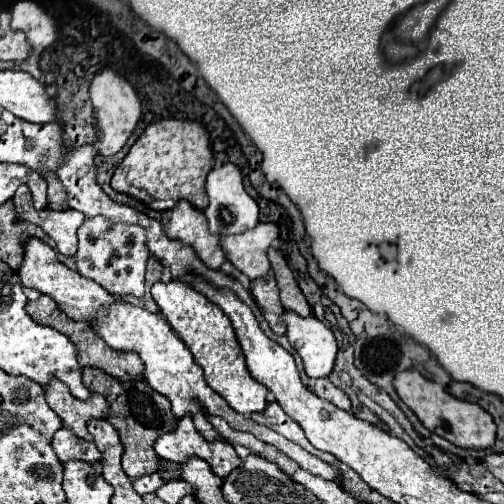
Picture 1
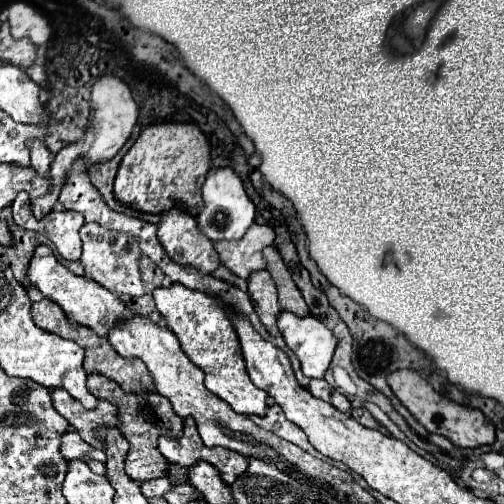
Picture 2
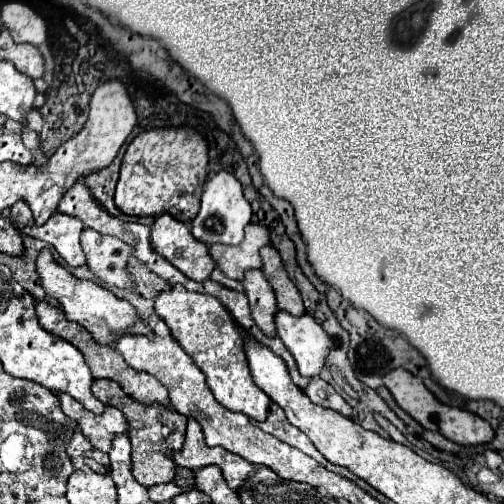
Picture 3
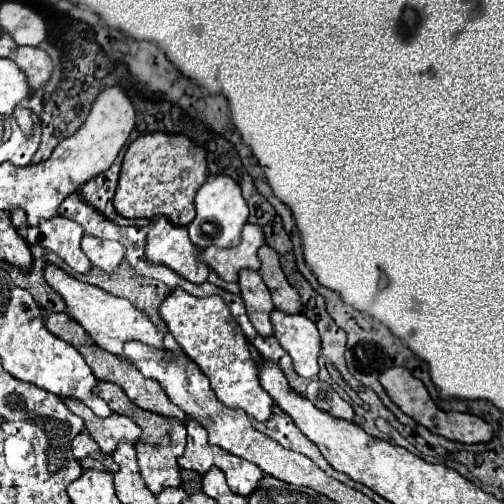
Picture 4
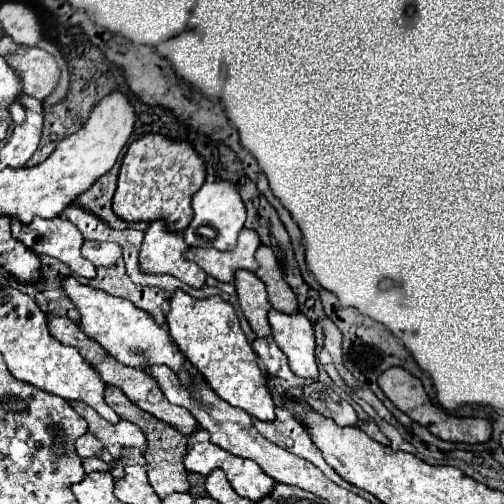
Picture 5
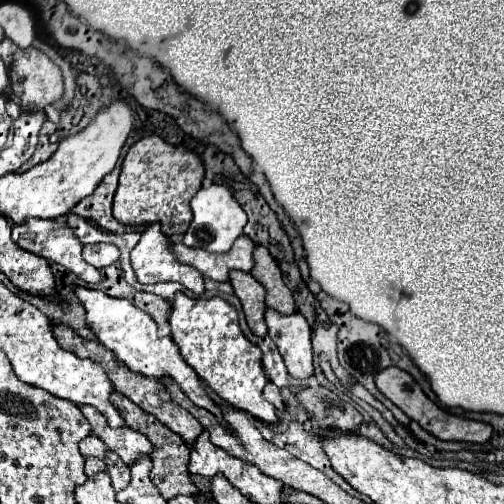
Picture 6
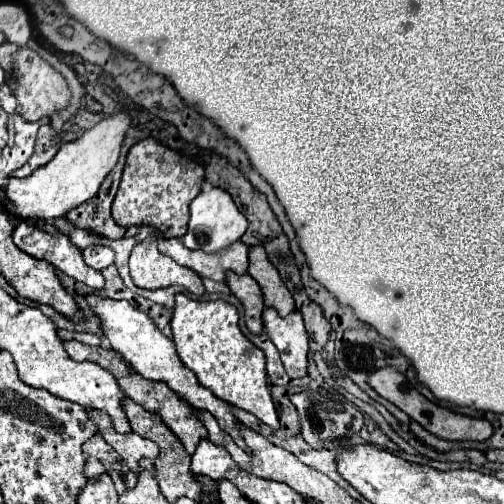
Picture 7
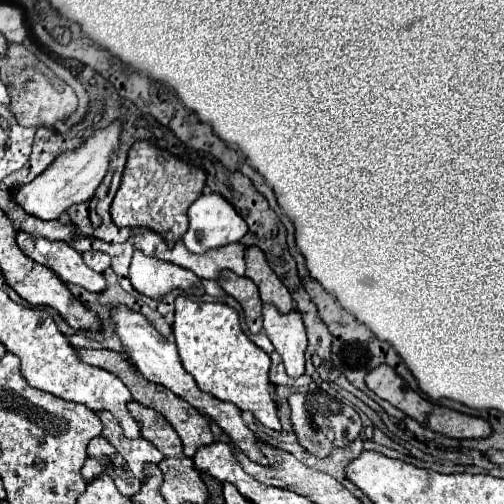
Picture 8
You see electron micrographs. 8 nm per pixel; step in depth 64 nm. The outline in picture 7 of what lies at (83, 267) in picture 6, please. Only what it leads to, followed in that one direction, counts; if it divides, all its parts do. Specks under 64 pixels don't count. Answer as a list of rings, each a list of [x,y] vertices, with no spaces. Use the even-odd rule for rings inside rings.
[[[22,220],[14,228],[14,244],[34,258],[52,262],[54,268],[62,270],[64,274],[72,276],[78,282],[84,282],[90,288],[100,290],[104,286],[102,274],[86,266],[80,248],[76,248],[70,236],[64,232],[52,234],[52,232],[38,228],[30,220]]]

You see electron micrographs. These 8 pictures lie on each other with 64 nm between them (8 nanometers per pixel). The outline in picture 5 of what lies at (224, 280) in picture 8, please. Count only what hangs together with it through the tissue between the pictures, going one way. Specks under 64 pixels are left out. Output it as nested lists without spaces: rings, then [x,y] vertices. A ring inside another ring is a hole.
[[[236,270],[236,280],[234,280],[240,308],[244,316],[248,318],[252,330],[256,336],[270,336],[270,324],[268,324],[268,310],[272,308],[268,304],[268,294],[264,282],[250,270]]]

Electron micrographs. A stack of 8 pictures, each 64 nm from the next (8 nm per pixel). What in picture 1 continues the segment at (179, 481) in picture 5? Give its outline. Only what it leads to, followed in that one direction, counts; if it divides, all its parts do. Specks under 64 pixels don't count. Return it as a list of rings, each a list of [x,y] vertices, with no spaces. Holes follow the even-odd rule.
[[[92,366],[82,368],[82,382],[88,390],[100,392],[106,398],[106,402],[110,404],[110,412],[108,412],[106,420],[110,424],[114,424],[116,430],[120,432],[120,438],[124,444],[124,454],[122,454],[124,472],[130,478],[156,472],[158,460],[156,460],[156,452],[154,452],[154,442],[158,436],[172,430],[176,424],[176,416],[172,416],[168,398],[164,398],[162,394],[152,390],[144,378],[134,378],[130,382],[122,382]],[[122,422],[124,422],[124,426],[122,426]]]

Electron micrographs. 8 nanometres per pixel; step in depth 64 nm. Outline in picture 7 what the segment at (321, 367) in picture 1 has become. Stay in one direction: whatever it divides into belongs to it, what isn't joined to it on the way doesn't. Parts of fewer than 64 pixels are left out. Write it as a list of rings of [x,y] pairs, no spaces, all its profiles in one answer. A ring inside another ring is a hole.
[[[266,308],[262,314],[264,330],[276,344],[282,364],[290,378],[302,378],[308,374],[308,332],[300,312],[280,316],[274,308]]]

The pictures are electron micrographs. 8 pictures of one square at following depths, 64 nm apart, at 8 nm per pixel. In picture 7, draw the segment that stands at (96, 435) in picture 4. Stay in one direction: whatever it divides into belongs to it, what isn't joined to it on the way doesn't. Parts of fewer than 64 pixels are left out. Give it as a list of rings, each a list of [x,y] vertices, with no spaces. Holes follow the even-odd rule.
[[[88,410],[88,418],[98,426],[98,434],[122,456],[122,460],[128,464],[132,472],[138,472],[138,460],[150,458],[156,460],[158,446],[152,440],[146,440],[134,432],[120,434],[112,428],[110,416],[100,410]]]

